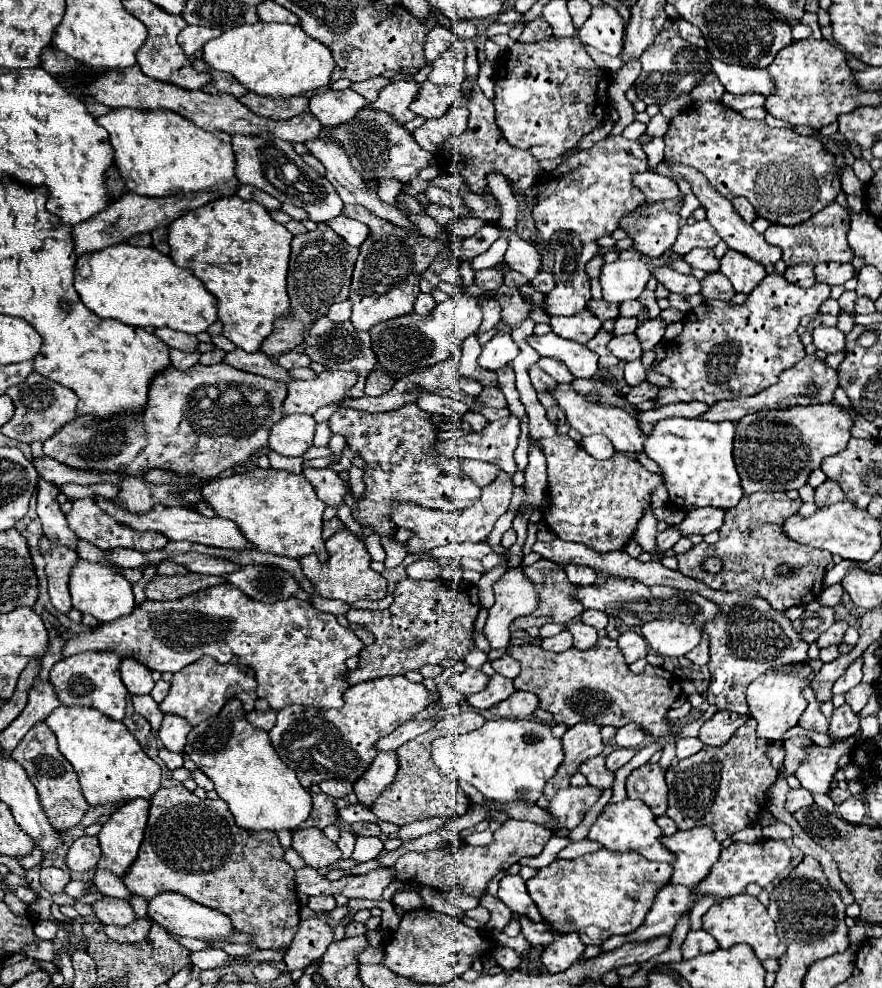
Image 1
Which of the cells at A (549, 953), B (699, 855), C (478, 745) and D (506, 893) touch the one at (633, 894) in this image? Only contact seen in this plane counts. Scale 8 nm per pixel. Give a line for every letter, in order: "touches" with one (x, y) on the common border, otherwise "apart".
A: touches (577, 934)
B: touches (671, 873)
C: apart
D: touches (533, 901)

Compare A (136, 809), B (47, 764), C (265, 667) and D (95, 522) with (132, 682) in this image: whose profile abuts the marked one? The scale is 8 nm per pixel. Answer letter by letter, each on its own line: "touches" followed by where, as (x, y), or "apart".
A: apart
B: apart
C: touches (139, 661)
D: apart

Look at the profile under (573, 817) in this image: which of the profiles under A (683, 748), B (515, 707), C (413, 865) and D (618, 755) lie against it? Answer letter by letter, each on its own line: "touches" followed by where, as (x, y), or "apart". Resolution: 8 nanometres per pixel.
A: apart
B: apart
C: touches (548, 829)
D: apart

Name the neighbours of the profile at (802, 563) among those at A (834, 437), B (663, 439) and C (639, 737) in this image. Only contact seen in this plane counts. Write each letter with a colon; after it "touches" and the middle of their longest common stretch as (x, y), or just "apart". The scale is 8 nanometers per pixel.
A: touches (765, 491)
B: touches (735, 505)
C: apart

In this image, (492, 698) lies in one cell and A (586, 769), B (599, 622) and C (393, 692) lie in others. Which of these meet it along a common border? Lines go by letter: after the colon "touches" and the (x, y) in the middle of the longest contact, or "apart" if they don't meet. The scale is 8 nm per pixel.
A: apart
B: apart
C: apart

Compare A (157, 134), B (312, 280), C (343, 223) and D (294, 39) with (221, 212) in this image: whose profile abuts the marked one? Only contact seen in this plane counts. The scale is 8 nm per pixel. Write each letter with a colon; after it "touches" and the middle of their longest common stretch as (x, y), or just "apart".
A: touches (228, 196)
B: touches (287, 294)
C: apart
D: apart

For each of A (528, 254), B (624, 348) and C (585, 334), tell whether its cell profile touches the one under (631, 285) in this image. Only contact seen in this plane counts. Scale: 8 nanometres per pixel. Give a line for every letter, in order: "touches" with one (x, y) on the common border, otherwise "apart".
A: apart
B: apart
C: apart

